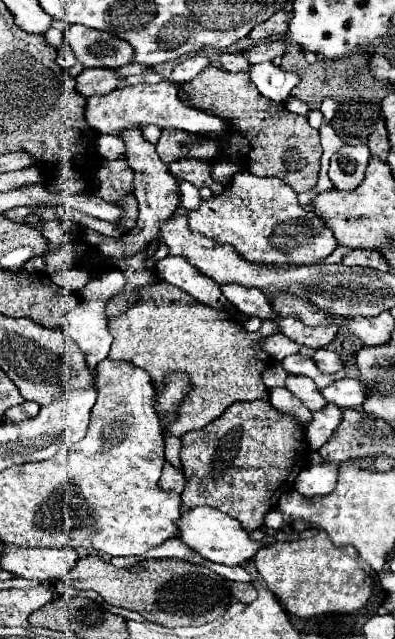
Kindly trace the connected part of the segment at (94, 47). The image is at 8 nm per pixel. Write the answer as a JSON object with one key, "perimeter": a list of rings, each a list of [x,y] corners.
{"perimeter":[[[73,24],[69,28],[69,44],[75,58],[87,68],[119,68],[131,62],[131,46],[109,32]]]}

